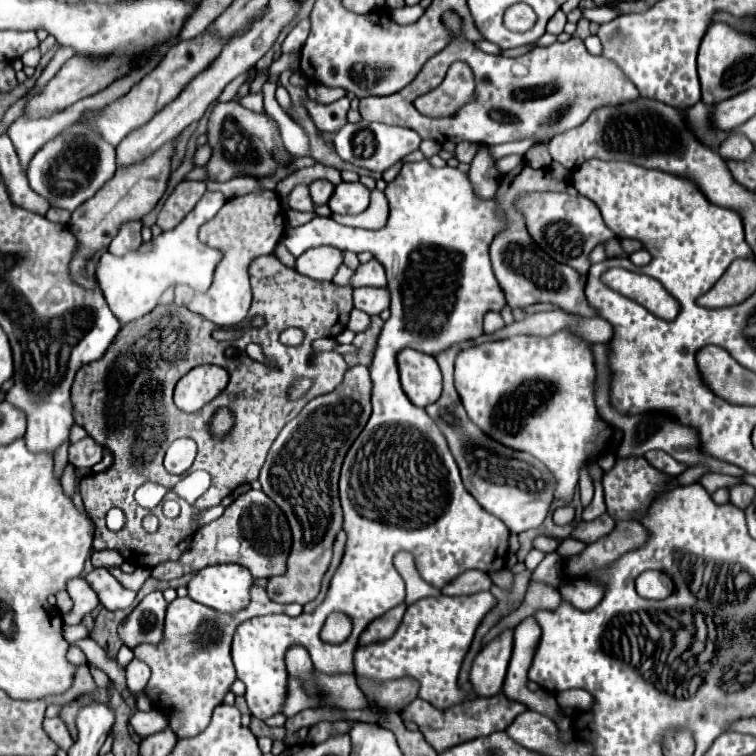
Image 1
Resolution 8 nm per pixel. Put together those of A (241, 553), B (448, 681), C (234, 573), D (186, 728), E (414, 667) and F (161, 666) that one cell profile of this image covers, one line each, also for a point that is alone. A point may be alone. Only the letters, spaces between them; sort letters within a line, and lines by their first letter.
A
B E
C
D F

